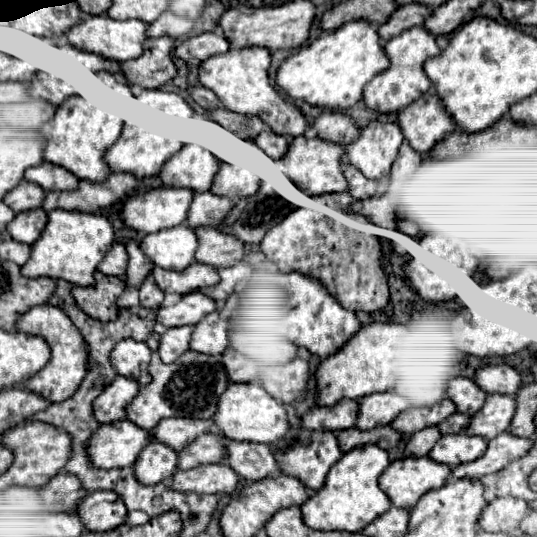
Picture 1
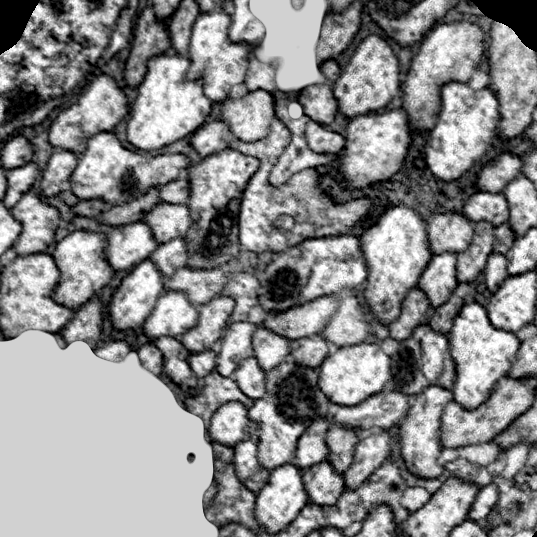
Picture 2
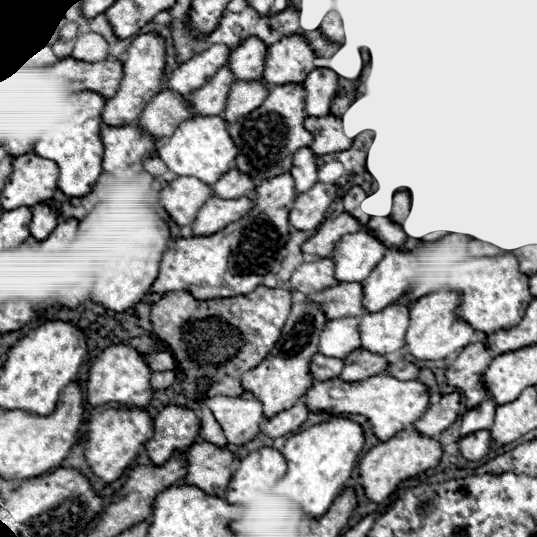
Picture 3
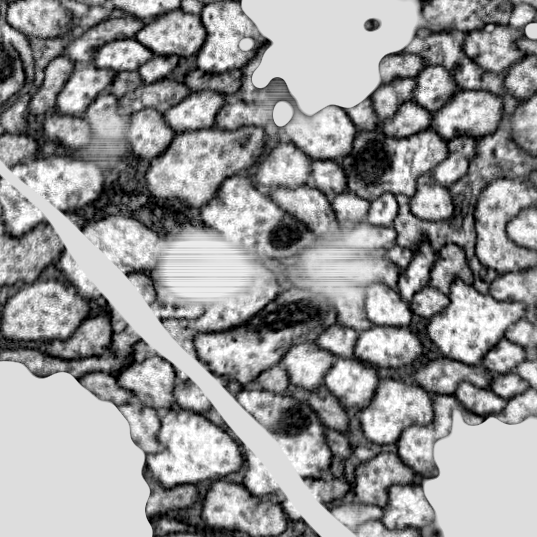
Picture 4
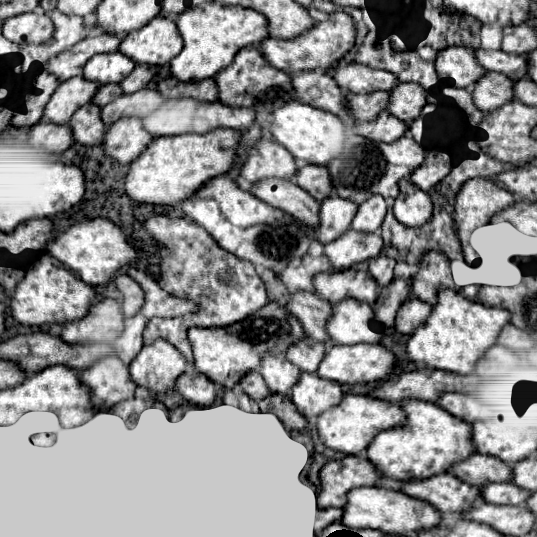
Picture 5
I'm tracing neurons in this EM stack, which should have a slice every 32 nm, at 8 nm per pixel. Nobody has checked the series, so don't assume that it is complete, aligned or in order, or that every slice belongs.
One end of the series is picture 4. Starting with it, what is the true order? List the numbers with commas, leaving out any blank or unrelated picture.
4, 2, 5, 1, 3

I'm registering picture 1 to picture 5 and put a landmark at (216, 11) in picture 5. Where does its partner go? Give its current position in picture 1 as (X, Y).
(347, 520)

